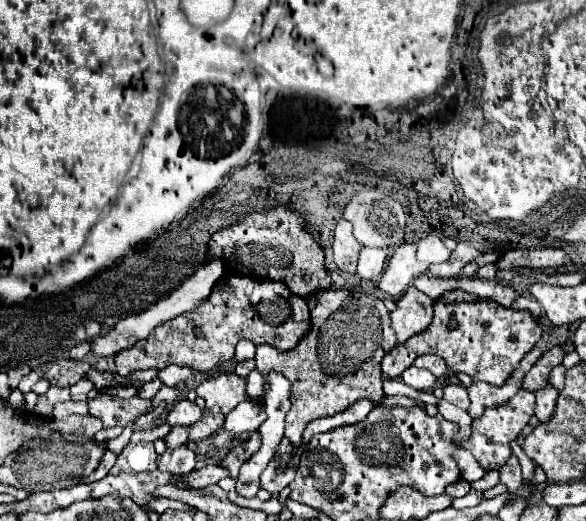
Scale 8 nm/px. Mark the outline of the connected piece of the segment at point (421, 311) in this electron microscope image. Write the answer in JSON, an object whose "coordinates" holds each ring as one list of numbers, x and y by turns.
{"coordinates":[[414,285,400,297,398,309,390,313,392,329,398,343,404,343,408,337,430,327,434,315,434,299,418,291]]}

